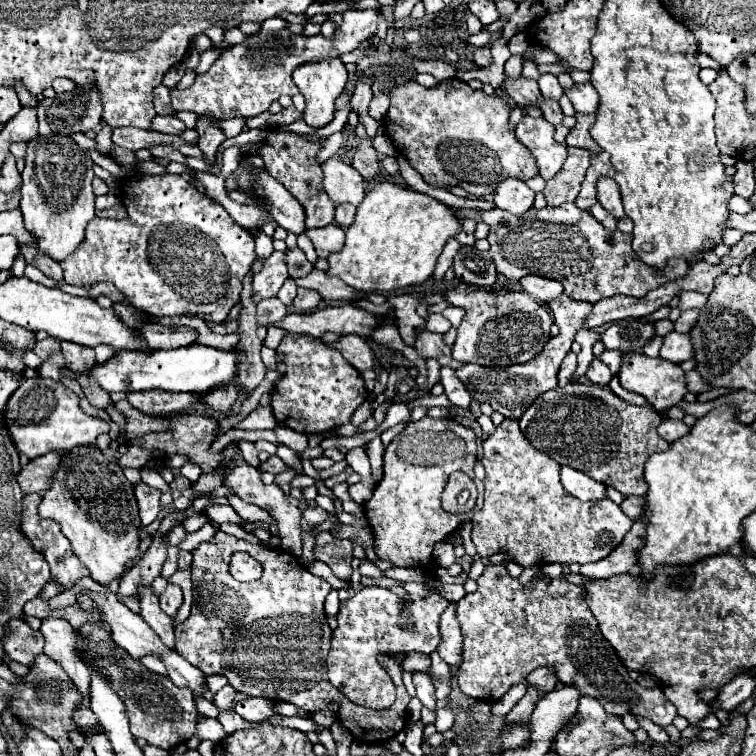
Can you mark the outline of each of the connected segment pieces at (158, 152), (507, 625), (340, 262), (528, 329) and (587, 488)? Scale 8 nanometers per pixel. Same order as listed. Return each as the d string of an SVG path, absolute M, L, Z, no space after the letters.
M156 144L156 146L150 146L148 150L150 150L150 154L152 154L154 158L172 160L172 162L180 162L180 164L184 164L184 162L186 162L186 160L184 160L184 156L182 156L178 150L174 150L172 146L168 146L168 144Z
M488 564L482 576L476 580L478 590L474 594L466 594L456 604L456 616L462 630L462 662L456 668L456 680L460 690L476 700L494 702L502 694L508 692L510 686L528 678L528 674L540 666L554 668L556 676L566 684L580 690L584 696L592 696L600 700L604 710L612 716L632 714L634 718L642 716L652 720L658 726L668 726L676 718L676 708L664 698L660 688L648 690L640 688L628 674L628 668L620 662L620 656L610 646L610 642L602 636L596 618L588 610L584 586L570 584L564 578L544 580L540 578L536 584L522 586L518 580L510 578L504 564Z
M378 182L360 202L354 222L346 228L346 244L340 252L332 252L328 256L330 268L326 270L328 276L342 278L348 286L362 290L362 292L392 292L406 286L422 284L432 276L436 258L440 256L448 238L460 232L458 220L452 216L452 210L442 202L420 194L410 188L396 186L392 182Z
M454 284L446 292L448 302L454 306L460 306L466 310L466 316L462 318L462 324L458 326L458 336L452 346L452 358L464 364L480 364L480 366L512 366L512 364L524 364L536 358L536 354L542 352L546 342L550 340L550 326L554 324L552 316L546 312L544 306L530 300L524 292L512 292L502 298L492 298L488 290L466 290L466 284Z
M562 466L562 486L576 496L578 500L600 500L604 498L604 484L596 482L584 474L580 474L578 470L572 470L570 466Z

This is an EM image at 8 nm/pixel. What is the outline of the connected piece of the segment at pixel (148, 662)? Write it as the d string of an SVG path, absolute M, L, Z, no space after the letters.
M144 656L144 658L142 658L142 664L144 664L150 672L154 672L154 674L160 674L160 676L166 676L166 674L168 674L166 668L164 668L164 664L162 664L158 658L154 658L154 656Z

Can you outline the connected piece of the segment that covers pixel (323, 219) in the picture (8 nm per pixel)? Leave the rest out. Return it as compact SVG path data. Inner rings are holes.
M280 126L268 128L270 134L264 138L264 146L258 148L258 156L264 160L266 170L286 186L286 190L304 206L306 212L306 226L308 228L318 228L318 226L328 226L334 222L334 208L336 204L328 198L324 186L322 186L322 168L316 160L318 152L322 150L324 140L308 140L302 134L296 134L292 130L280 130Z

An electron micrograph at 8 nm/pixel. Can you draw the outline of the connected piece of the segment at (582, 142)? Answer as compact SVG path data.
M578 114L576 118L578 118L578 124L566 136L566 144L576 146L576 148L584 148L584 150L590 150L590 152L600 152L598 144L590 136L590 128L594 126L596 118L594 116L582 116L582 114Z

